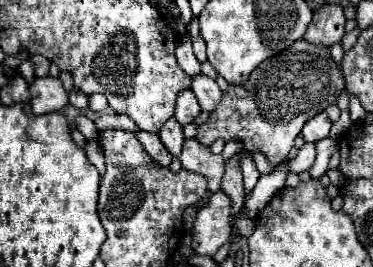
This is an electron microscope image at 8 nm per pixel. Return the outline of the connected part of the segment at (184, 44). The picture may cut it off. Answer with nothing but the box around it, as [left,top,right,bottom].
[176,34,200,76]

